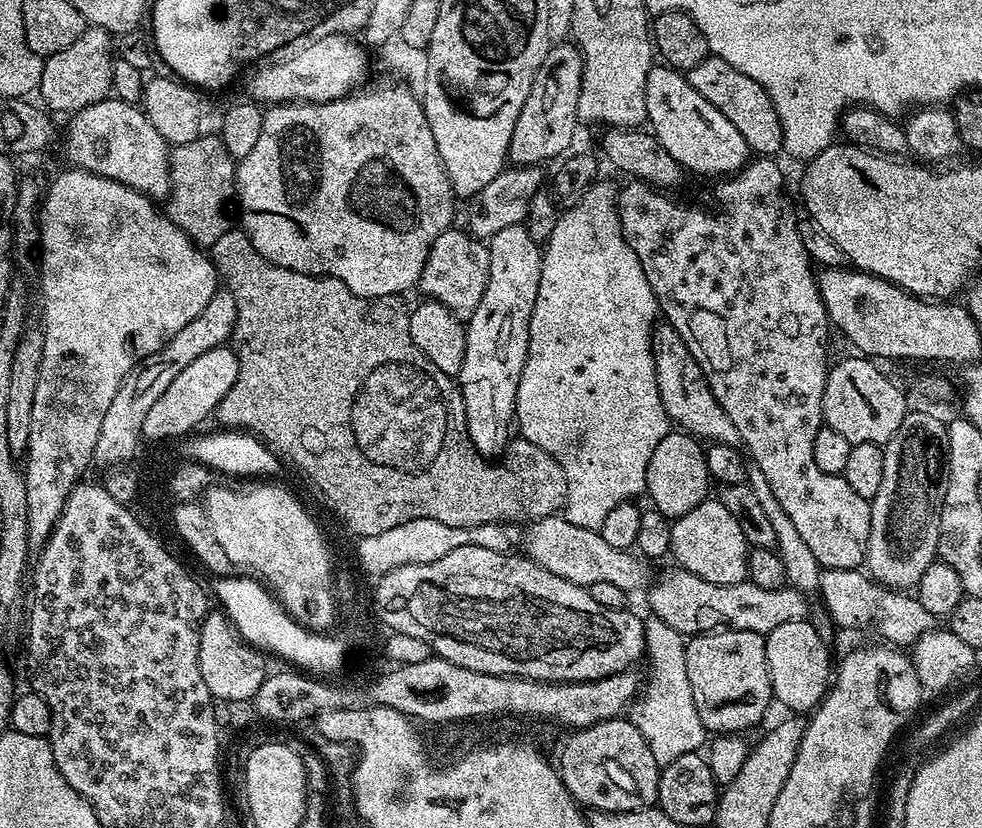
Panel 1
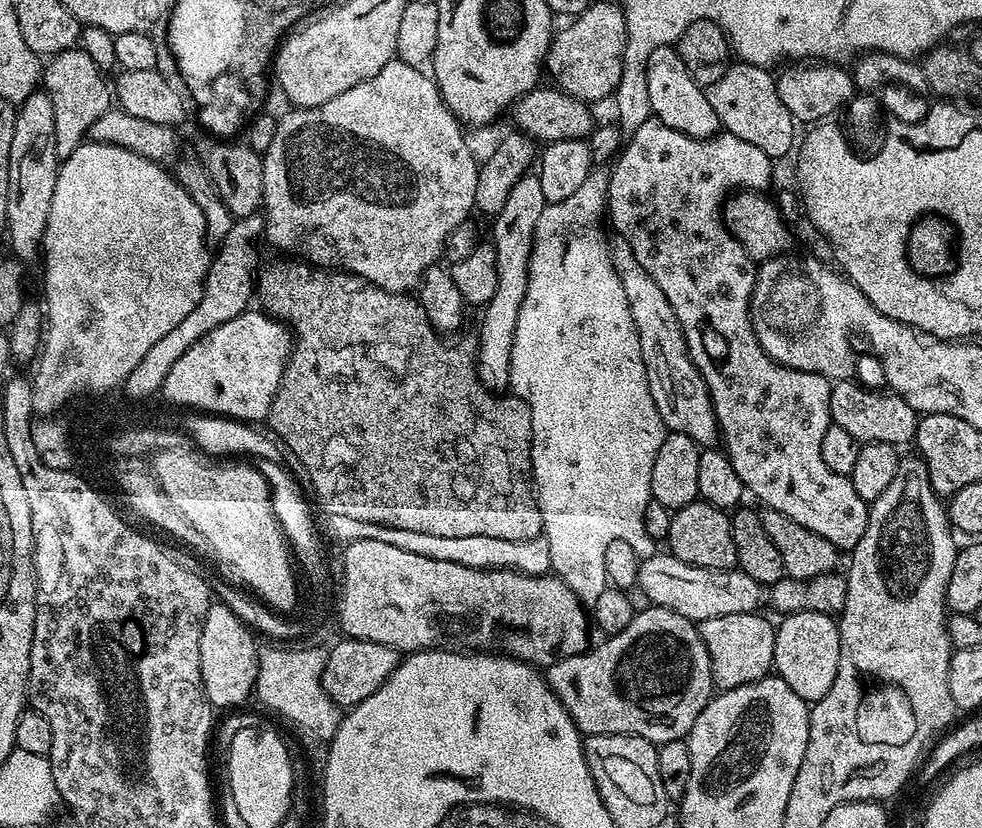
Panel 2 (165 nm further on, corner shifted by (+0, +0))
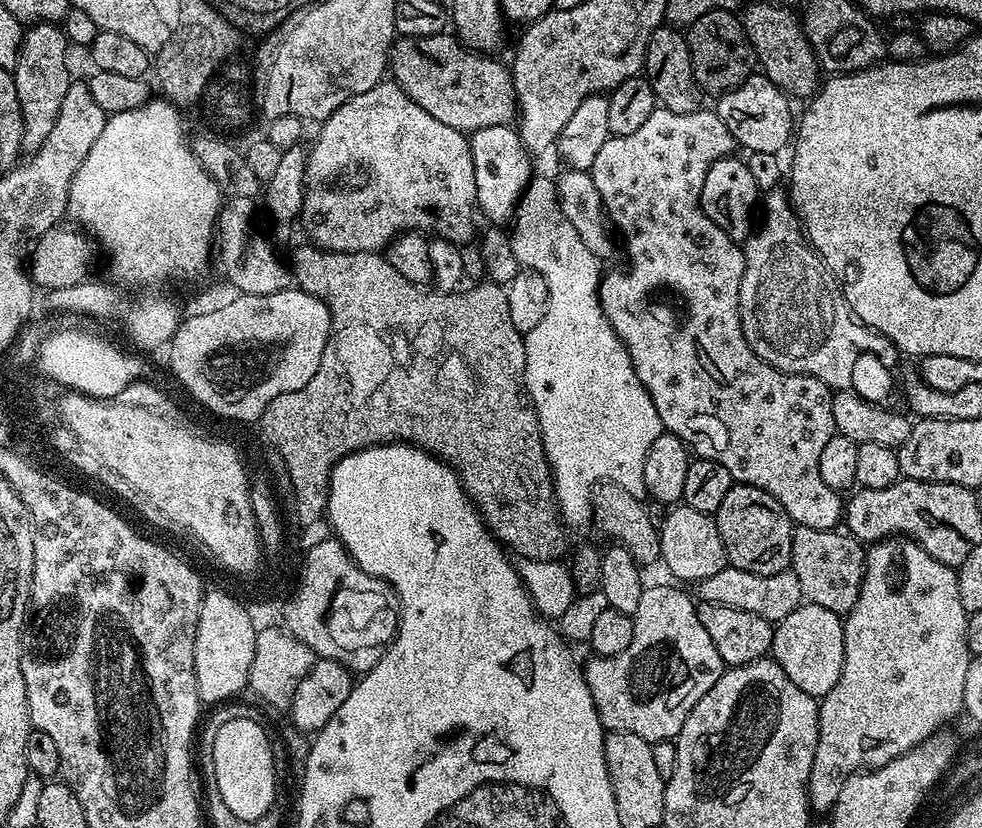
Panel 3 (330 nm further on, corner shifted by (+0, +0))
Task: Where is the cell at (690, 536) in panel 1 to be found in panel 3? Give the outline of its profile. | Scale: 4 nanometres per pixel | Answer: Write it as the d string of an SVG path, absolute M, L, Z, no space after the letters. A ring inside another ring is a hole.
M676 506L665 515L660 530L660 560L668 567L673 581L699 582L729 567L728 555L722 546L722 534L718 534L715 519L707 512Z

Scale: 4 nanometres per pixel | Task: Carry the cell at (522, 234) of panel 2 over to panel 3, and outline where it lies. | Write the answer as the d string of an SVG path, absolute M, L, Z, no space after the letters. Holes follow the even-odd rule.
M512 124L486 126L467 137L474 168L476 183L475 207L489 216L491 223L504 226L516 215L516 206L524 189L529 187L532 176L532 164L528 161L525 141Z

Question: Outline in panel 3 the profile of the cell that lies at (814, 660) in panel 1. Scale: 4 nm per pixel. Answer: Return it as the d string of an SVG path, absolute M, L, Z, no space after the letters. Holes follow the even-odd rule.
M807 602L801 603L794 614L786 614L773 627L771 659L798 686L798 690L806 690L806 694L823 698L838 682L842 674L844 661L844 621L841 613L826 610L826 606L818 606Z

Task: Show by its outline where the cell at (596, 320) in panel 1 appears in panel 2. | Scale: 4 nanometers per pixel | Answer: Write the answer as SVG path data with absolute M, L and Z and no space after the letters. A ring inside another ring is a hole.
M593 170L586 178L586 182L582 182L582 186L578 186L578 190L574 190L574 194L570 194L570 198L553 204L545 203L542 218L538 218L538 226L534 230L534 246L530 258L526 298L518 310L518 326L514 330L514 342L510 350L510 374L508 375L508 388L511 395L517 396L519 400L525 400L530 406L532 483L540 505L540 517L544 523L542 535L546 538L546 542L550 542L552 572L559 580L566 582L566 586L586 608L591 608L594 602L598 602L598 594L602 594L602 590L609 587L604 555L606 546L610 546L610 542L621 540L628 543L633 548L634 554L638 554L641 558L657 555L658 544L657 541L650 538L650 534L646 534L644 515L646 506L653 500L650 474L654 470L654 458L658 458L658 450L666 435L662 417L658 414L657 407L654 406L654 400L651 398L647 386L646 366L643 364L635 322L631 317L631 306L627 304L626 293L615 272L614 262L611 260L609 237L604 237L608 207L608 178L607 171Z

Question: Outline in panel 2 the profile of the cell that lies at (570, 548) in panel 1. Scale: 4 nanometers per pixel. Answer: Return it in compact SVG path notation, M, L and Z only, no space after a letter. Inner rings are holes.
M657 554L641 559L638 588L646 594L646 598L650 598L653 606L674 610L674 614L682 614L682 618L693 622L722 618L722 614L757 611L761 607L760 599L766 596L765 585L754 582L754 578L740 571L739 567L699 568L671 554Z

